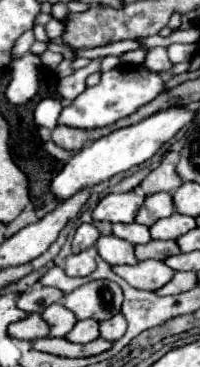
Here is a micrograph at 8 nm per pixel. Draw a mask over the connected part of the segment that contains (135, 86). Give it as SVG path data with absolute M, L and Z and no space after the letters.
M119 64L117 68L113 68L109 72L103 72L101 82L97 86L87 88L67 108L63 108L61 116L59 116L59 124L71 126L71 128L101 128L101 126L109 126L113 122L133 114L143 104L147 104L155 96L159 96L163 92L165 83L173 77L175 75L169 73L164 75L155 74L155 72L147 70L145 66L137 66L137 64Z

